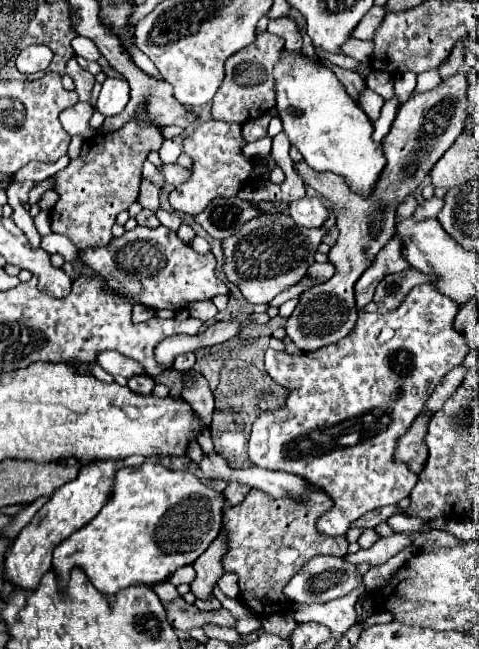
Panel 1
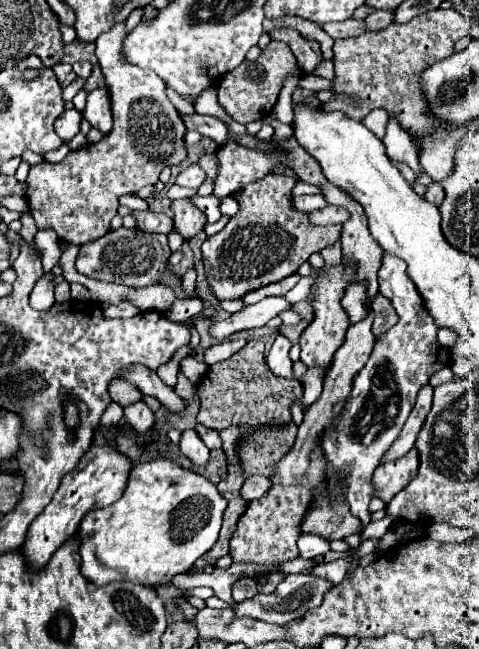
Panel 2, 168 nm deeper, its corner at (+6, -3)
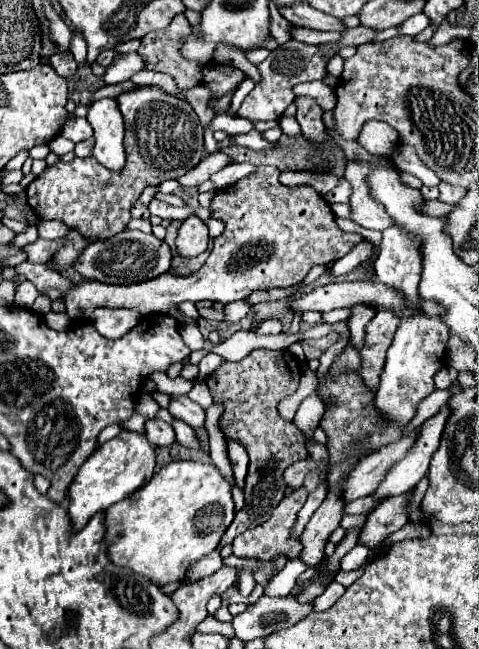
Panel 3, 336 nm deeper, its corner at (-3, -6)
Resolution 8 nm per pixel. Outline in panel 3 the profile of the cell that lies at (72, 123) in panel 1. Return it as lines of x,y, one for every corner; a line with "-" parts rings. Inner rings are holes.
70,118
60,134
72,142
82,142
92,138
92,126
86,118

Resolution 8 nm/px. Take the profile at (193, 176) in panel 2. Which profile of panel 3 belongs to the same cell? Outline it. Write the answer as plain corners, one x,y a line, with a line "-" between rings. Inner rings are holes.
230,164
230,166
226,166
224,170
220,170
220,172
216,172
210,180
212,182
216,182
216,186
218,186
218,190
222,190
222,188
228,188
228,186
232,186
232,184
236,184
240,178
246,178
248,174
254,174
258,168
254,166
254,164

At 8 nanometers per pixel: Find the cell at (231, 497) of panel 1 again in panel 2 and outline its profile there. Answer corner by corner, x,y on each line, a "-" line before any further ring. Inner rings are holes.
249,477
241,487
241,495
245,501
253,501
253,499
261,497
269,487
271,487
271,483
267,477

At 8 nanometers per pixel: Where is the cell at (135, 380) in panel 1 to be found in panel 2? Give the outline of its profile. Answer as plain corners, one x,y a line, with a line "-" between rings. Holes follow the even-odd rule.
143,399
127,405
123,411
125,411
125,421
127,421
131,427
135,427
137,431
147,431
147,427
151,429
153,423
155,423
155,415
153,415
153,411
145,405

